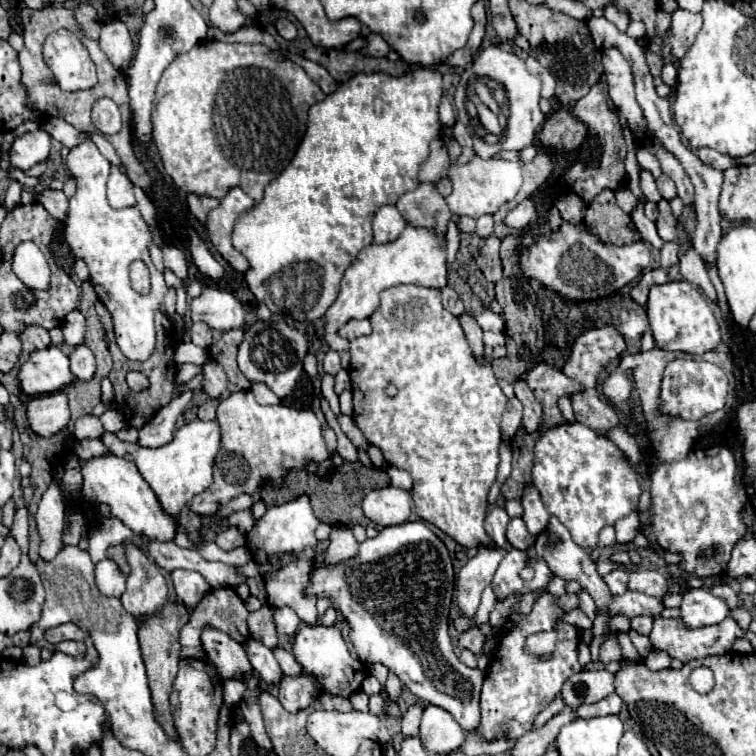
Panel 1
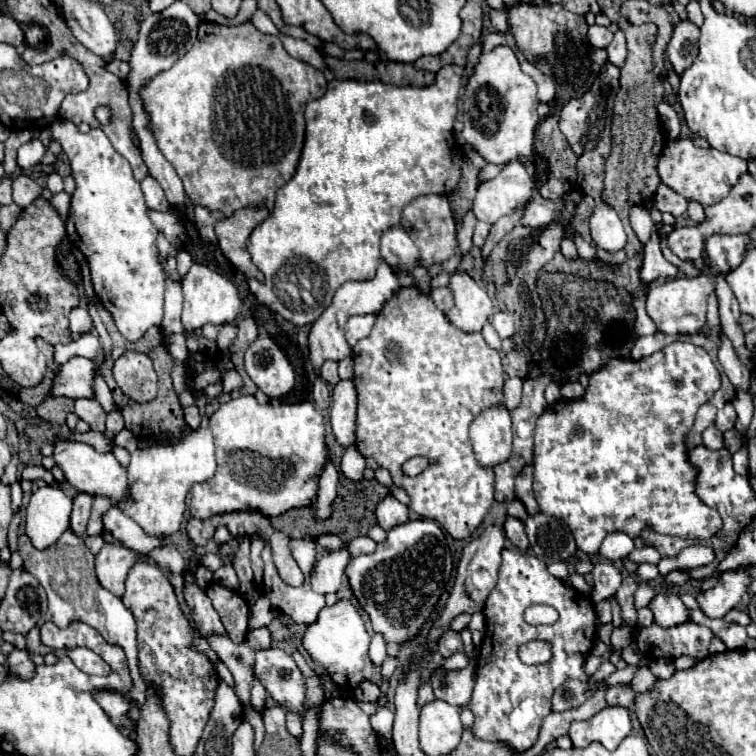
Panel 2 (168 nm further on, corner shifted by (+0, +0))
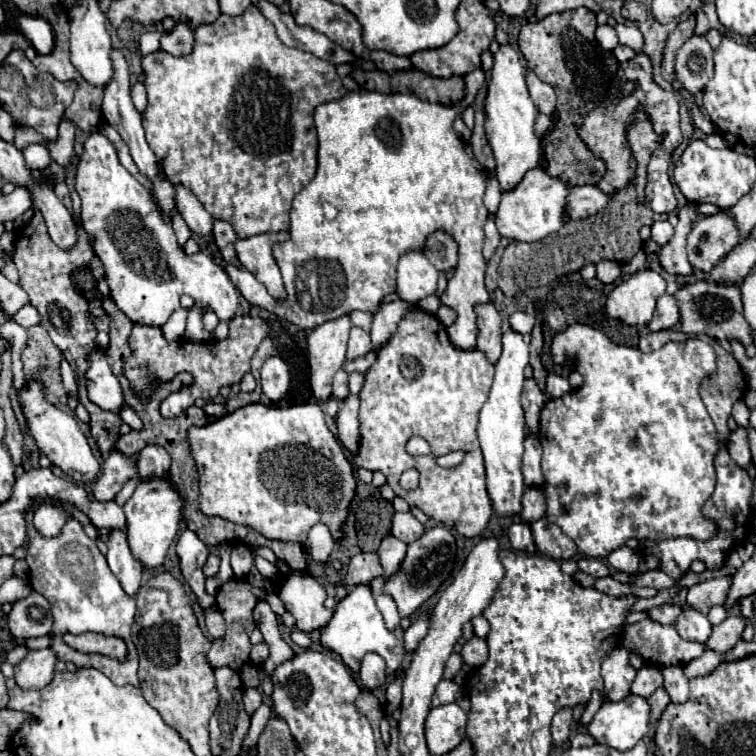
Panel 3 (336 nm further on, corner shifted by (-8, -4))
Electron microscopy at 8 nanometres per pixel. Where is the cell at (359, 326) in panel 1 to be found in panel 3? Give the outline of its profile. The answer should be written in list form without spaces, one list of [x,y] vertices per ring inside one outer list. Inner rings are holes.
[[[352,327],[350,329],[350,339],[348,339],[348,353],[346,359],[354,361],[358,357],[364,357],[368,351],[372,351],[372,341],[370,335],[366,331],[362,331],[360,327]]]

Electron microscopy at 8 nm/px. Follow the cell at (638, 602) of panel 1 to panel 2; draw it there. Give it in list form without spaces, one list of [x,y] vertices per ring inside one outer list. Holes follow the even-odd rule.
[[[660,591],[650,603],[648,609],[654,613],[654,623],[660,627],[674,627],[688,621],[688,609],[682,605],[678,595],[672,591],[670,595]]]

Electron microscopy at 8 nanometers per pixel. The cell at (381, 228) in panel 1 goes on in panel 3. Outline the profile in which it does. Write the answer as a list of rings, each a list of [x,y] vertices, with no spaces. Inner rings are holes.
[[[410,251],[398,263],[398,295],[404,301],[418,303],[436,291],[438,271],[420,251]]]

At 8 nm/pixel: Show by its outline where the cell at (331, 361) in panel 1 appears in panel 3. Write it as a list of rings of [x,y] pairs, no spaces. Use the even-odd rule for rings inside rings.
[[[340,369],[336,375],[334,375],[334,385],[332,385],[332,397],[342,401],[348,397],[348,373],[344,369]]]

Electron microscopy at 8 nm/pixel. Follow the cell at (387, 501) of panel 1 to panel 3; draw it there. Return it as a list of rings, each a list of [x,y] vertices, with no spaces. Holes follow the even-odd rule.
[[[396,513],[392,521],[392,535],[404,543],[412,543],[424,535],[424,525],[412,513]]]

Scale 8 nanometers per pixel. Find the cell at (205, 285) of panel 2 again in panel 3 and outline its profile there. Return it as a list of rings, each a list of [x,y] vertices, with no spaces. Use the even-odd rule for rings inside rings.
[[[92,133],[84,143],[84,153],[76,169],[75,190],[82,199],[82,225],[92,239],[94,253],[104,263],[110,295],[130,321],[162,327],[180,307],[182,293],[198,301],[198,309],[188,313],[186,339],[190,341],[208,341],[202,325],[204,307],[210,307],[220,321],[234,317],[238,289],[226,271],[214,263],[210,253],[186,255],[178,247],[172,225],[164,223],[148,189],[126,171],[118,161],[116,147],[100,133]]]

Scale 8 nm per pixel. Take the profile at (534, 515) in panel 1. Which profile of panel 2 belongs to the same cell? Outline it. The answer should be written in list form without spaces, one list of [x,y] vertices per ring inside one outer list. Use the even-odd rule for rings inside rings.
[[[524,467],[522,473],[516,477],[516,499],[520,499],[530,515],[540,513],[534,493],[532,493],[532,467]]]

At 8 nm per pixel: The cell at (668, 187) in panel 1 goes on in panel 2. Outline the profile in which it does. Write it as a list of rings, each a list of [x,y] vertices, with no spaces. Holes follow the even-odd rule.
[[[672,141],[666,143],[660,161],[658,161],[658,175],[662,179],[664,185],[668,185],[670,189],[674,189],[676,193],[680,193],[686,199],[694,199],[698,203],[712,205],[718,203],[720,199],[724,199],[728,195],[728,191],[736,185],[738,177],[742,173],[746,173],[746,161],[722,151],[716,151],[712,147],[708,149],[700,149],[696,145],[692,145],[692,141]],[[676,163],[680,163],[678,167],[678,175],[676,175]],[[678,179],[678,181],[676,181]]]

